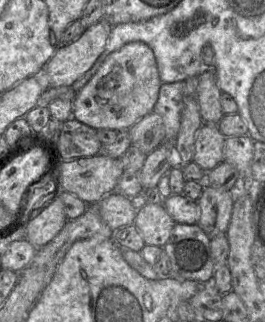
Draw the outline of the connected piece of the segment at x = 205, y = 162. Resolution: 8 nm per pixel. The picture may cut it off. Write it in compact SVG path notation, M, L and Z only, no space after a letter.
M203 123L196 135L193 161L205 172L213 170L224 161L225 139L218 124Z

